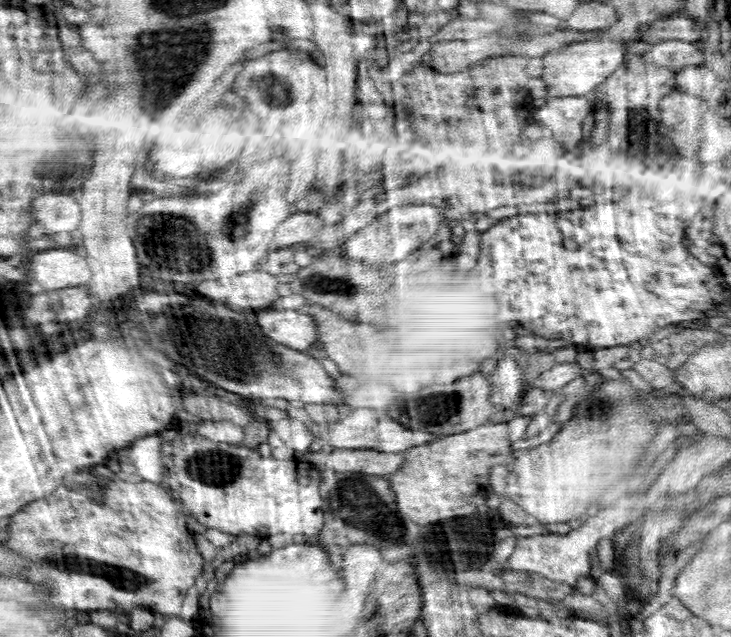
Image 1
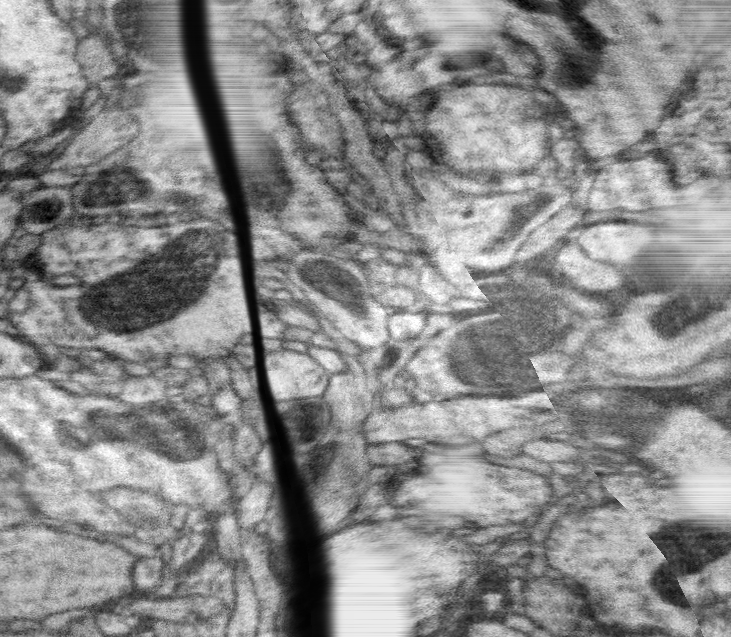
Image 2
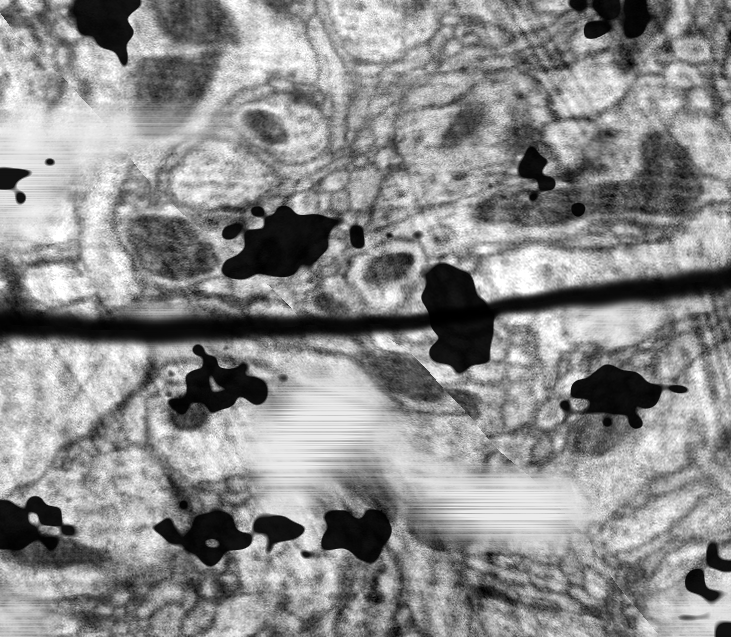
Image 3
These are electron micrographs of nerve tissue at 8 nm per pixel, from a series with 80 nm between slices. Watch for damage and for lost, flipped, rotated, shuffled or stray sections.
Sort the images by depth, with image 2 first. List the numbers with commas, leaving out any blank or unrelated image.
2, 3, 1

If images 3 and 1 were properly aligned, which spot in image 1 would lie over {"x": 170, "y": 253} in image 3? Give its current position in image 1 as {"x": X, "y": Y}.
{"x": 168, "y": 250}

